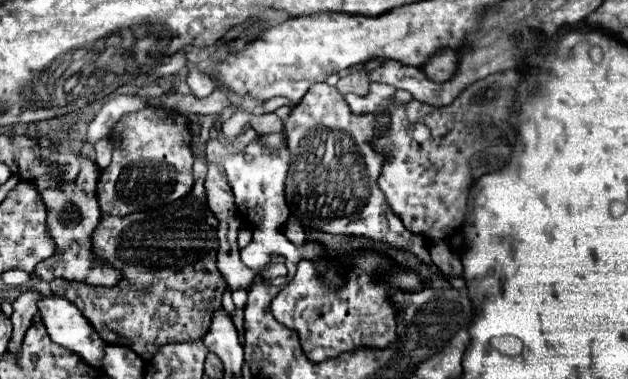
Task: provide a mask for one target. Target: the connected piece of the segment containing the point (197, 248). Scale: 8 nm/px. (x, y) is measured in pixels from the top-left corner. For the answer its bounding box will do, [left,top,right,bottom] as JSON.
[59,156,227,362]

